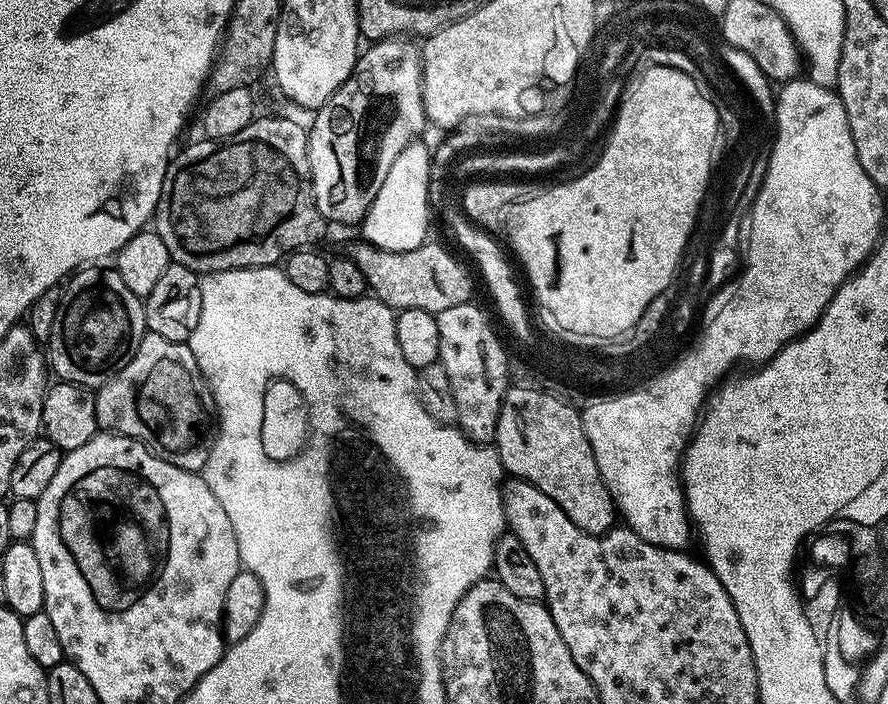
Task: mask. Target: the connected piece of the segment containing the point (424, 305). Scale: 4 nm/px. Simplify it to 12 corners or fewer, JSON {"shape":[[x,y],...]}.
{"shape":[[440,244],[350,249],[371,295],[437,313],[473,299]]}

